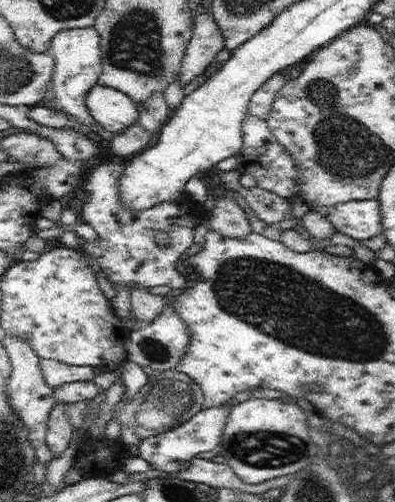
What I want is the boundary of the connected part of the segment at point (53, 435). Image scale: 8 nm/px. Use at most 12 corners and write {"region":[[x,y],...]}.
{"region":[[63,401],[48,416],[45,440],[56,458],[74,432]]}

